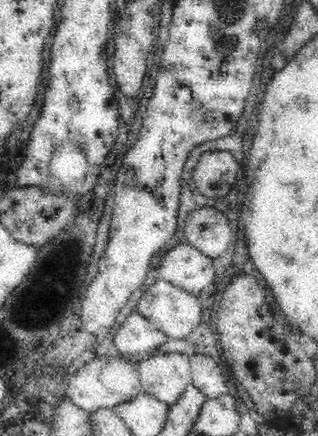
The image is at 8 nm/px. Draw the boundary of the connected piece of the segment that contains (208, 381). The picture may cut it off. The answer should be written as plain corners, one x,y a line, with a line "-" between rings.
194,353
189,357
189,372
193,384
205,395
206,398
218,397
228,392
226,379
222,377
220,367
214,363
210,355

